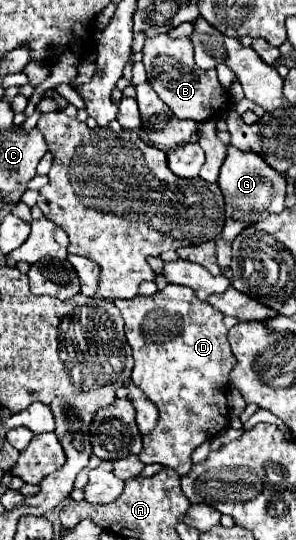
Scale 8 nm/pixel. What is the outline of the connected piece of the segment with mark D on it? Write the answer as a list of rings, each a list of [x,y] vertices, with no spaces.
[[[167,285],[155,295],[135,295],[133,299],[115,299],[115,307],[121,311],[125,321],[125,337],[133,349],[133,383],[151,399],[159,411],[159,423],[153,431],[143,435],[143,449],[139,461],[145,465],[163,465],[175,469],[179,475],[187,475],[191,469],[191,453],[207,439],[229,427],[227,407],[227,381],[235,365],[227,341],[227,329],[223,325],[223,313],[215,311],[207,301],[197,299],[191,287]]]

